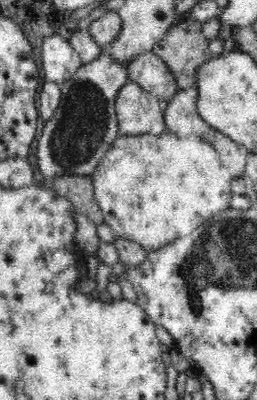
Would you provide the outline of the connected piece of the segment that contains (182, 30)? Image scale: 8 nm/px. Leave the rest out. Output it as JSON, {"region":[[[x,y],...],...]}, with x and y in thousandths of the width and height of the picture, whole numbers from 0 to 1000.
{"region":[[[751,48],[673,63],[591,128],[638,150],[696,225],[759,218],[763,170],[821,145],[786,58]]]}

